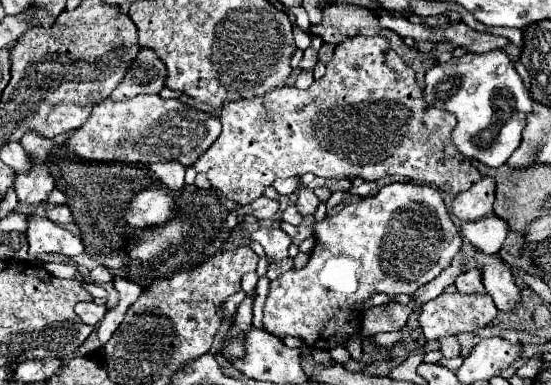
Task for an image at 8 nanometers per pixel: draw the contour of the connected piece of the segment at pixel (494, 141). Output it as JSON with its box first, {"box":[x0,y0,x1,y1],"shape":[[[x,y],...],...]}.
{"box":[423,50,533,168],"shape":[[[503,50],[465,54],[463,58],[467,60],[467,64],[471,64],[471,68],[465,70],[467,74],[457,72],[455,60],[447,64],[435,64],[425,74],[423,98],[429,106],[437,106],[457,116],[457,126],[451,138],[463,156],[475,158],[491,168],[499,168],[519,148],[521,130],[525,126],[525,118],[529,116],[533,100],[525,90],[513,62]]]}

